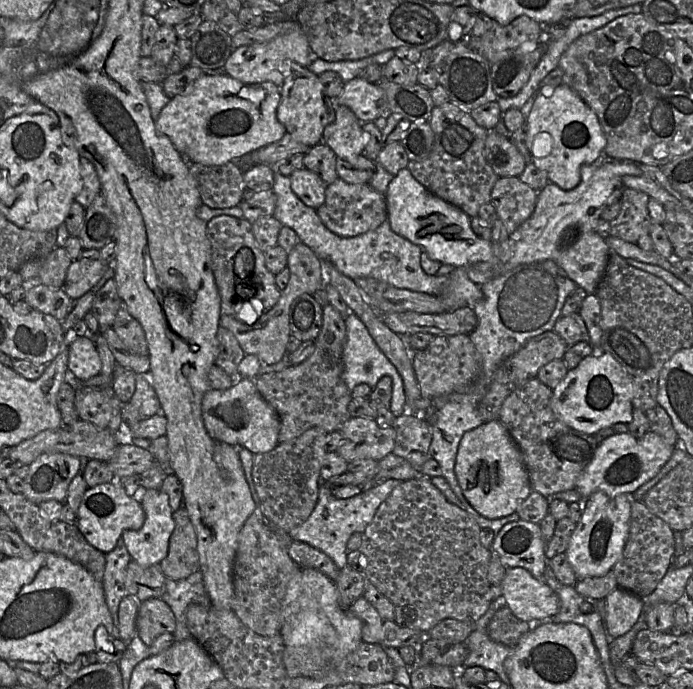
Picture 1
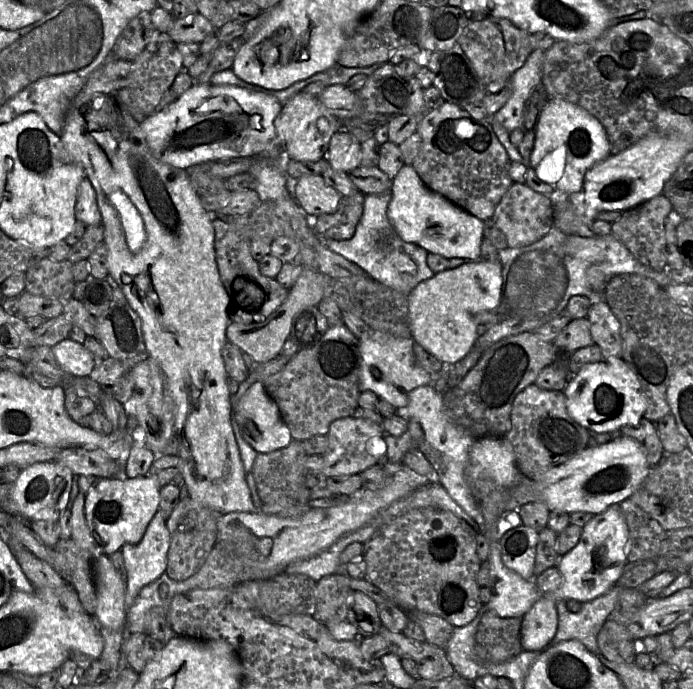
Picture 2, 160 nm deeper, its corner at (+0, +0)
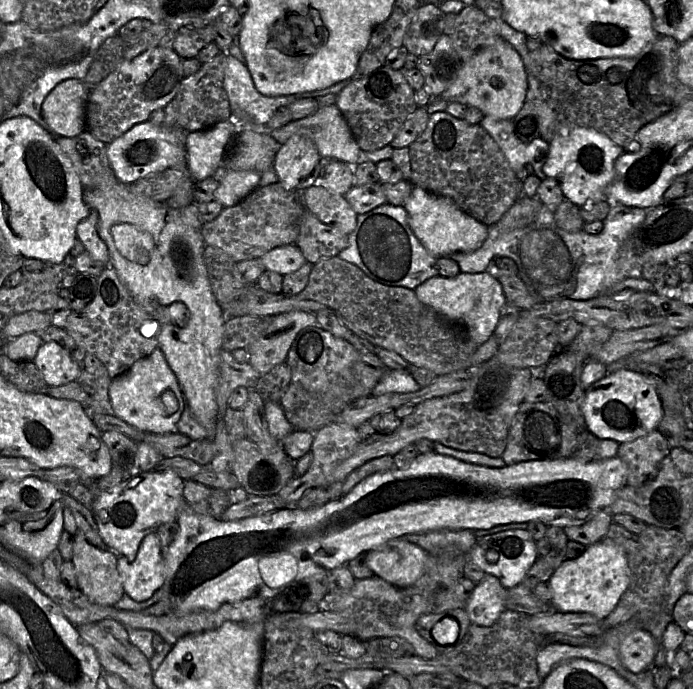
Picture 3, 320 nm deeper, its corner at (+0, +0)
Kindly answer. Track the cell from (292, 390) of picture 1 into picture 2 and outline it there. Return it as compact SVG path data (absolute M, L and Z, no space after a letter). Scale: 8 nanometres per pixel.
M343 324L330 326L316 344L300 349L281 371L262 382L269 396L278 405L292 438L304 441L316 435L327 435L331 424L338 419L353 417L359 406L358 399L361 393L359 389L360 369L359 340Z

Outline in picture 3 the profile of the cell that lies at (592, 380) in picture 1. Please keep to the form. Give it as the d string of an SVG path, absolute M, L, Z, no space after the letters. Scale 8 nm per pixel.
M629 368L607 373L585 390L582 411L588 430L599 439L613 439L619 444L634 441L657 429L664 414L655 381Z

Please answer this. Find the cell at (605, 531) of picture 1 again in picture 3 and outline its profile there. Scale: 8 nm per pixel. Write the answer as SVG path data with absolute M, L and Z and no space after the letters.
M604 537L597 543L587 546L584 553L575 558L567 559L555 570L548 583L551 589L551 604L562 613L589 613L603 621L618 605L630 580L628 558L624 550L614 541Z

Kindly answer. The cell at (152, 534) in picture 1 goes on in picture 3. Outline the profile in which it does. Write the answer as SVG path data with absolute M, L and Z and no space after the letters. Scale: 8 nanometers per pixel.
M157 532L143 538L134 561L121 555L117 565L126 594L137 602L151 598L164 583L163 549Z

